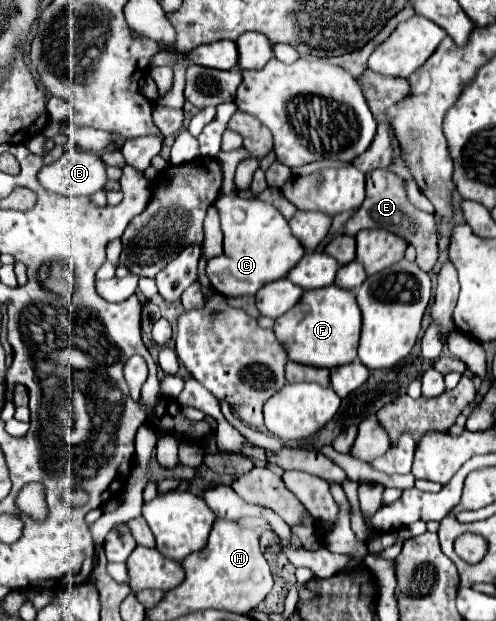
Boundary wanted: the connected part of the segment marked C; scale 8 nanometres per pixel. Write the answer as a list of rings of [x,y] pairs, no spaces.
[[[235,190],[217,200],[217,210],[225,236],[223,254],[209,258],[205,270],[211,288],[217,294],[229,298],[255,294],[261,286],[285,278],[289,270],[303,258],[305,248],[291,234],[287,220],[281,216],[281,212],[275,206],[259,200],[257,196],[243,198]]]

